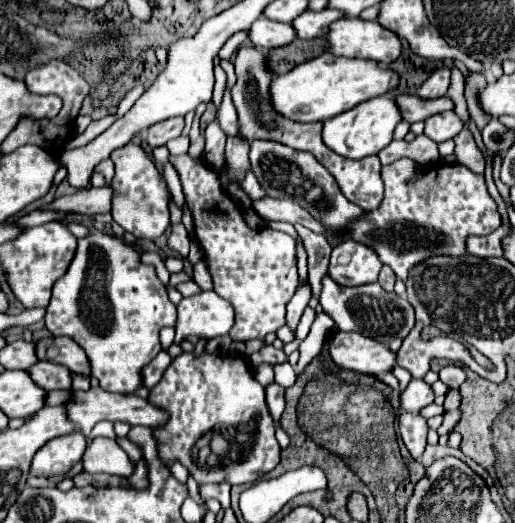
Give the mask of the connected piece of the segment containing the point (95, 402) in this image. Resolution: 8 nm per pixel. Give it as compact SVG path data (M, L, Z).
M101 386L89 388L89 392L79 392L79 390L71 390L71 398L69 402L65 402L65 410L69 420L81 428L81 432L85 436L89 436L91 428L101 422L101 420L121 420L121 422L129 422L131 426L163 426L167 420L167 414L155 406L151 406L147 400L137 398L137 396L117 396L113 392L105 392Z

